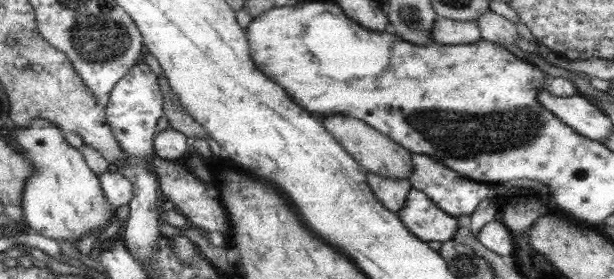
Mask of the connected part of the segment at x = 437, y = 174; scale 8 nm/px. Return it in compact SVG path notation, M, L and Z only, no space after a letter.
M412 153L412 162L413 172L409 175L412 187L424 191L429 199L434 200L449 215L456 217L470 216L478 208L479 203L481 203L479 188L482 183L461 176L436 156Z

